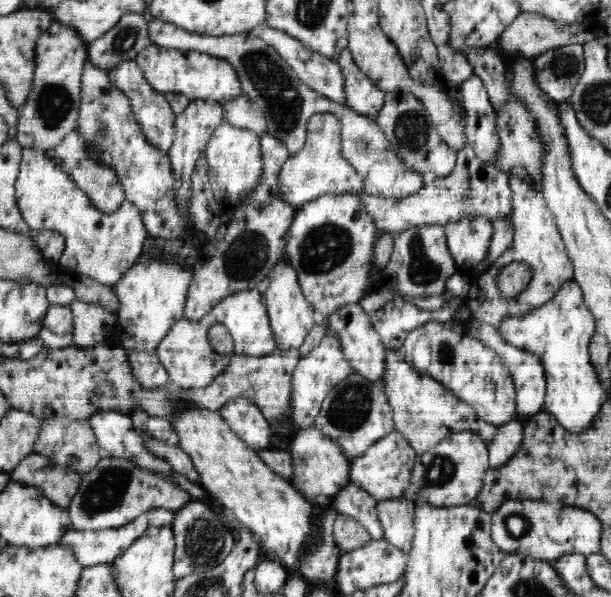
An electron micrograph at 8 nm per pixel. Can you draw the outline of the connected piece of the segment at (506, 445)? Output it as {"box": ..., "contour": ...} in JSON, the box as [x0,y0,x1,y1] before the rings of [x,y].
{"box":[487,418,524,468],"contour":[[[514,418],[497,426],[493,439],[487,444],[490,468],[500,468],[500,465],[512,460],[523,439],[523,424],[524,420]]]}

